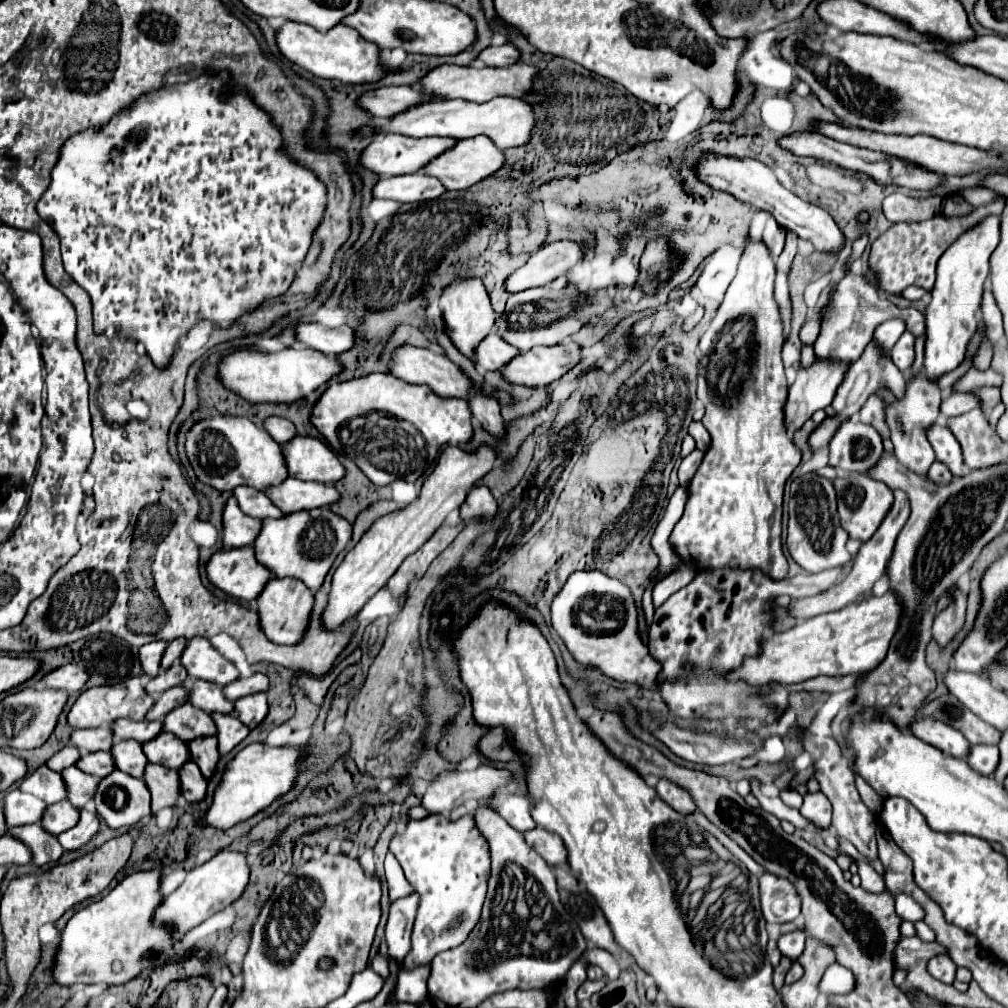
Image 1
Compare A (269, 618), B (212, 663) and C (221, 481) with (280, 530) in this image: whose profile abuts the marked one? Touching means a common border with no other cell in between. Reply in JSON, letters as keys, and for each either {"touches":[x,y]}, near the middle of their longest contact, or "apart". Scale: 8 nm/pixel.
{"A":{"touches":[297,579]},"B":"apart","C":"apart"}

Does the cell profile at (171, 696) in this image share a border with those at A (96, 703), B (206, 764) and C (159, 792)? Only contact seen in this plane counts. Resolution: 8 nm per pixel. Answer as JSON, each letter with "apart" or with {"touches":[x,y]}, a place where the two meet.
{"A":{"touches":[150,708]},"B":"apart","C":"apart"}

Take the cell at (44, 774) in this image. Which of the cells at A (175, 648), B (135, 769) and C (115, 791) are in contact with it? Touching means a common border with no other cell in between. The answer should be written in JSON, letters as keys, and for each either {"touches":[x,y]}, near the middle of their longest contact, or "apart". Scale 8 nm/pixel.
{"A":"apart","B":"apart","C":"apart"}

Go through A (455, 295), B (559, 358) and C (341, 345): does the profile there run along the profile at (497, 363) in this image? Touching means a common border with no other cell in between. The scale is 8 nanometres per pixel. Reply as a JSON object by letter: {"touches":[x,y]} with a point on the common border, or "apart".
{"A":{"touches":[481,341]},"B":{"touches":[511,360]},"C":"apart"}

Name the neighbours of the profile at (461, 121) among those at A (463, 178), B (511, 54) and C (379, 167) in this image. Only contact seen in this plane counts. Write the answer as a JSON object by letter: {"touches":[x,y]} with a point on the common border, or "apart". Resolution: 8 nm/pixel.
{"A":{"touches":[487,137]},"B":"apart","C":{"touches":[419,137]}}

